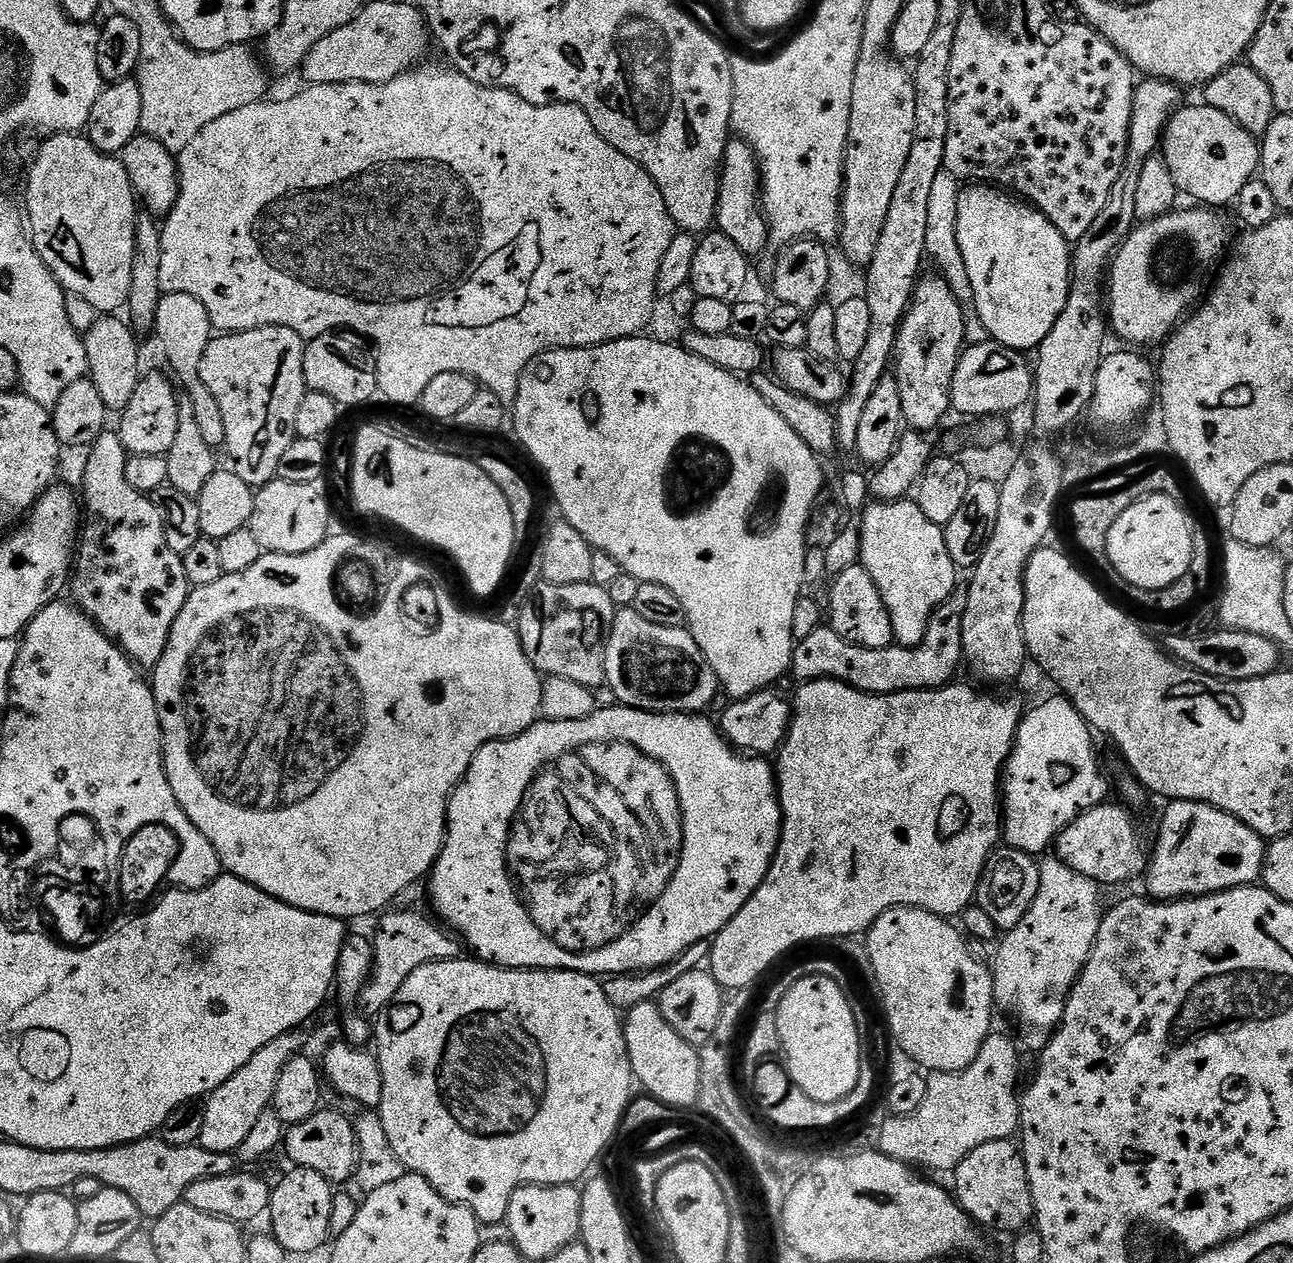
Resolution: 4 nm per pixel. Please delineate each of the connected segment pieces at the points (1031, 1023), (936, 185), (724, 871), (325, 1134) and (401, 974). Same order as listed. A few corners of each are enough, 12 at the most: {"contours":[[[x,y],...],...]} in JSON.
{"contours":[[[1039,865],[995,945],[996,1004],[1047,1037],[1094,950],[1101,885]],[[934,178],[926,253],[964,311],[969,345],[986,333],[958,246],[961,181]],[[600,706],[478,750],[431,911],[645,972],[762,886],[773,765]],[[332,1107],[291,1125],[295,1167],[347,1185],[358,1163],[355,1123]],[[427,911],[379,917],[372,1014],[388,1006],[418,966],[454,960],[461,941]]]}

